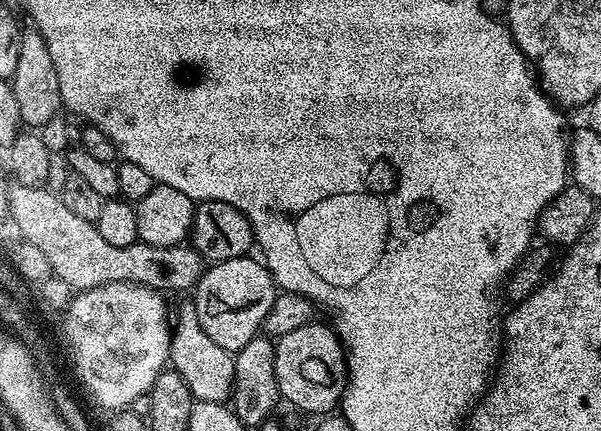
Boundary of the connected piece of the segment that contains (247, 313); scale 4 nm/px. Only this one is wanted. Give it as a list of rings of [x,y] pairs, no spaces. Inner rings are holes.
[[[247,255],[213,262],[193,288],[192,296],[200,327],[208,339],[235,354],[244,347],[244,343],[259,336],[262,321],[274,306],[276,286],[265,264],[257,256]]]

